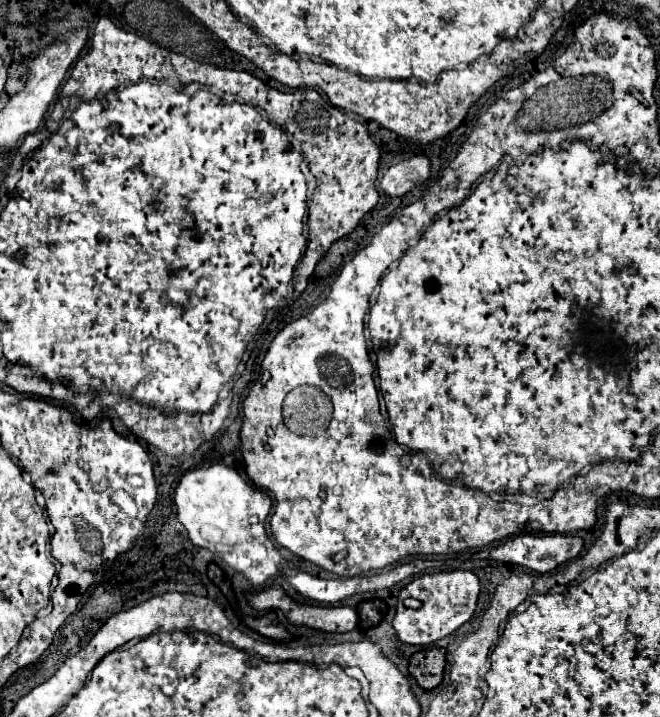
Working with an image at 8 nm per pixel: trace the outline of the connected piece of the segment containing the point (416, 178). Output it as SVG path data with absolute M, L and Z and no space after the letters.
M412 156L388 168L380 180L380 188L388 196L404 196L416 184L428 180L428 176L430 176L430 160L426 156Z

